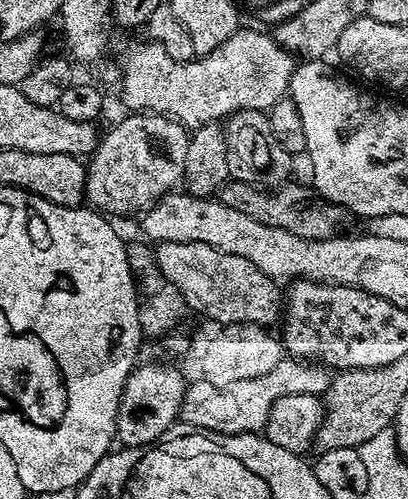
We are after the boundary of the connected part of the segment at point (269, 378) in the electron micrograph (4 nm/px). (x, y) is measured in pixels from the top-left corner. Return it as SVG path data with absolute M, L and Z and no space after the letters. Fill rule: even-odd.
M285 356L269 373L256 378L231 382L229 386L213 386L202 378L193 379L186 385L178 419L187 423L191 430L235 434L260 433L266 429L269 411L274 402L288 394L313 393L322 395L331 384L330 371L316 361L298 360Z

